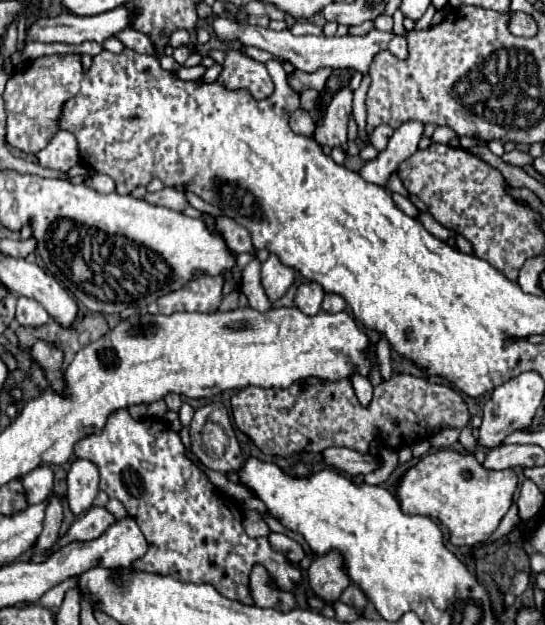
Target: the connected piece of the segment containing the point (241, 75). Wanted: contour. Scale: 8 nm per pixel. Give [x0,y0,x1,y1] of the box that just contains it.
[217,49,275,99]

